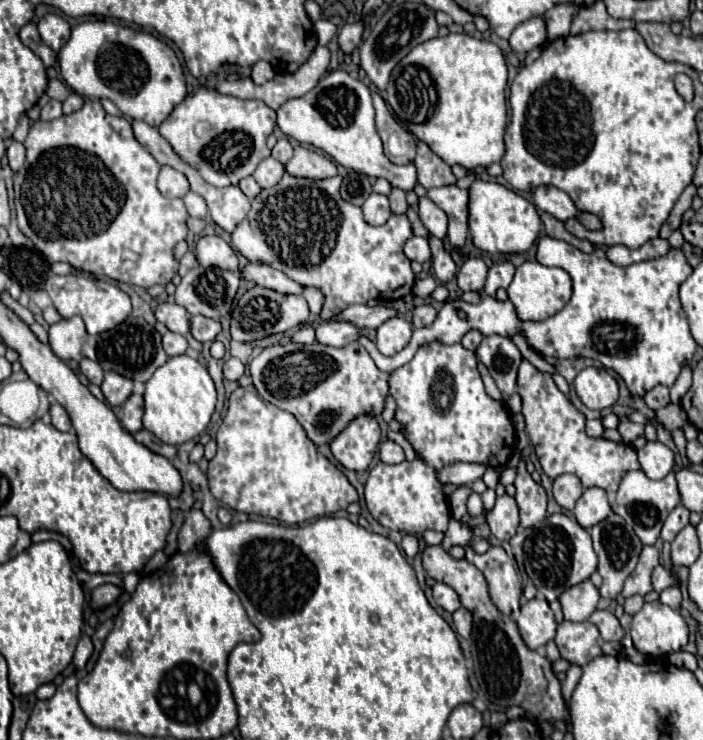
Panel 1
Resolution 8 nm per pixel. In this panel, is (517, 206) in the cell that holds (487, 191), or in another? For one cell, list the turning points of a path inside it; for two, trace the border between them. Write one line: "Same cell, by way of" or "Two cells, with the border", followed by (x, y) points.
Same cell, by way of (518, 204)

